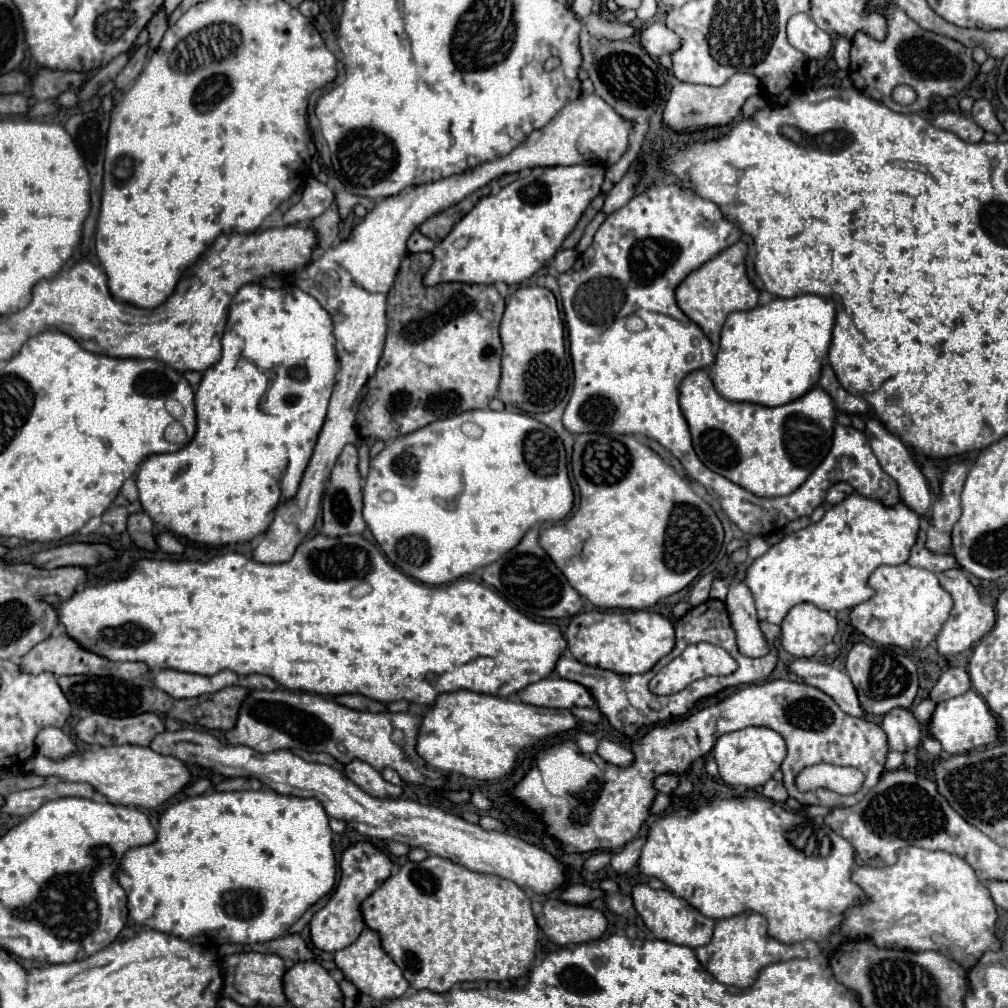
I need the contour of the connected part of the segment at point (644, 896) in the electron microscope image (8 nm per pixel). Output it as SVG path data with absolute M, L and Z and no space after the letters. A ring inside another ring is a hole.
M637 884L637 886L633 886L631 896L635 902L635 910L639 912L639 916L647 924L647 928L659 940L669 940L675 944L685 944L689 948L699 948L699 946L709 944L709 940L713 938L715 920L703 916L697 908L689 906L687 900L671 894L669 890L653 890L647 884Z

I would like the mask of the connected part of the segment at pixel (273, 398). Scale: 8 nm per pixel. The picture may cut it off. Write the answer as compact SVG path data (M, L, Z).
M259 283L245 284L243 288L239 288L239 292L235 294L235 298L231 302L229 320L227 320L227 328L223 334L223 354L217 364L213 364L209 370L205 370L201 384L199 384L199 390L195 392L195 410L197 410L195 438L179 452L149 456L143 462L143 466L139 468L139 474L137 474L139 500L141 500L141 506L145 508L145 512L151 516L151 520L161 524L163 528L167 528L173 534L179 534L179 536L185 536L193 542L209 546L249 542L255 536L267 532L267 528L273 520L273 514L265 514L265 512L273 512L283 502L283 500L279 500L279 484L291 482L291 498L295 496L295 492L299 488L301 476L309 464L317 436L319 436L321 426L325 422L327 404L331 398L331 390L335 386L335 374L337 374L337 354L335 354L331 316L325 312L325 308L321 308L321 304L317 304L317 300L313 300L313 296L301 292L291 283L286 283L286 287L277 290L263 288L263 286L259 286Z

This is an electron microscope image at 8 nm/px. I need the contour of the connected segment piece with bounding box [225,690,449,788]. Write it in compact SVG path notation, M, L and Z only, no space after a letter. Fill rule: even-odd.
M253 690L241 706L235 728L225 736L229 744L243 744L257 752L301 748L309 752L329 752L341 764L363 760L375 770L389 766L397 770L401 780L405 782L443 788L449 784L449 780L439 770L429 768L415 750L419 726L421 714L417 712L357 712L319 694L291 690ZM395 730L401 730L405 734L405 744L393 742Z

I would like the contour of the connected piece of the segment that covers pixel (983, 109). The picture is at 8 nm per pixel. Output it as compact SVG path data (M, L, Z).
M977 100L973 104L973 112L971 112L973 120L987 132L993 132L993 134L1001 134L1003 132L1003 126L999 124L995 112L993 112L993 106L987 102L987 100Z

